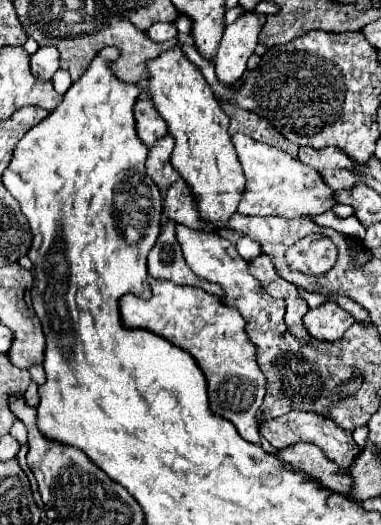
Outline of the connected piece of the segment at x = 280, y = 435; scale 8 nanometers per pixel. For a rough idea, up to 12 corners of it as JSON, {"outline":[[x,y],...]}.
{"outline":[[311,411],[259,425],[275,449],[305,441],[339,467],[359,455],[351,431]]}

